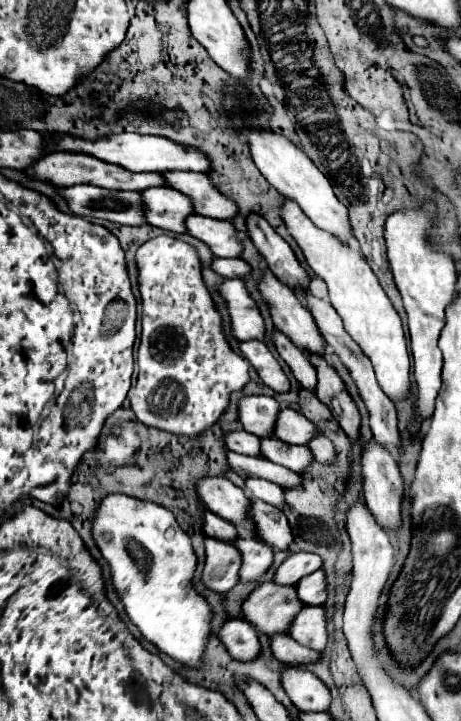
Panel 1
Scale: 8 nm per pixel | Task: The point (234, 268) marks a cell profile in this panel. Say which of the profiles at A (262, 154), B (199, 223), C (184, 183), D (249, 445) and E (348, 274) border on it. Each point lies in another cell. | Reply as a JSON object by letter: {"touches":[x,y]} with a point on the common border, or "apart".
{"A":"apart","B":{"touches":[227,257]},"C":"apart","D":"apart","E":"apart"}

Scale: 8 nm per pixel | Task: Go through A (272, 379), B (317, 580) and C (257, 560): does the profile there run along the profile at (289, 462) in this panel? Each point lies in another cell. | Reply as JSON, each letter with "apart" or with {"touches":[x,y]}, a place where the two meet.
{"A":"apart","B":"apart","C":"apart"}

